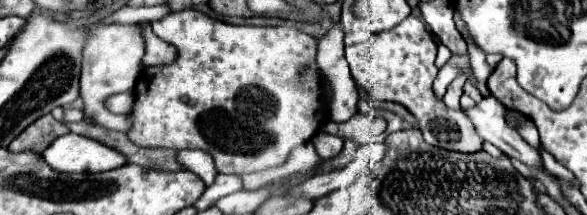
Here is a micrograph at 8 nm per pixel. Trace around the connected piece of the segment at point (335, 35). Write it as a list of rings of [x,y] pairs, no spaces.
[[[340,23],[334,25],[324,39],[318,43],[318,69],[324,73],[332,87],[330,119],[336,123],[348,121],[356,113],[358,93],[356,83],[350,75],[348,63],[344,59],[344,33]]]

